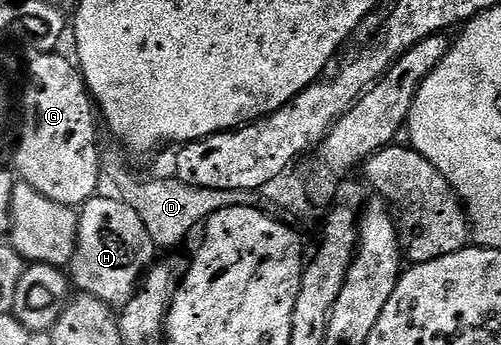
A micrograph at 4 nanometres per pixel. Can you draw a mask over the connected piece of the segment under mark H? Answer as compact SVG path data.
M98 195L79 209L80 225L76 253L72 255L70 280L86 296L113 306L123 306L140 287L145 272L157 259L158 247L147 233L141 218L130 206Z

